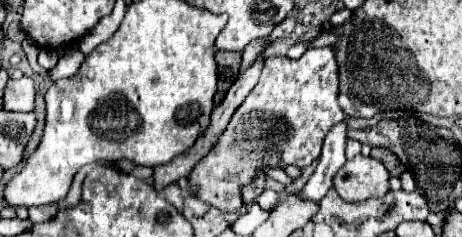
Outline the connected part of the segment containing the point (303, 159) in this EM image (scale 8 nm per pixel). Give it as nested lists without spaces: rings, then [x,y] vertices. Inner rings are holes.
[[[332,47],[308,49],[300,59],[288,59],[286,55],[266,59],[258,85],[234,111],[228,127],[222,131],[208,155],[202,157],[190,171],[188,183],[194,187],[194,195],[222,211],[234,213],[242,207],[242,187],[252,183],[266,165],[284,169],[288,165],[308,167],[314,163],[320,157],[322,143],[330,127],[344,119],[344,111],[338,105],[338,75],[340,73]]]

